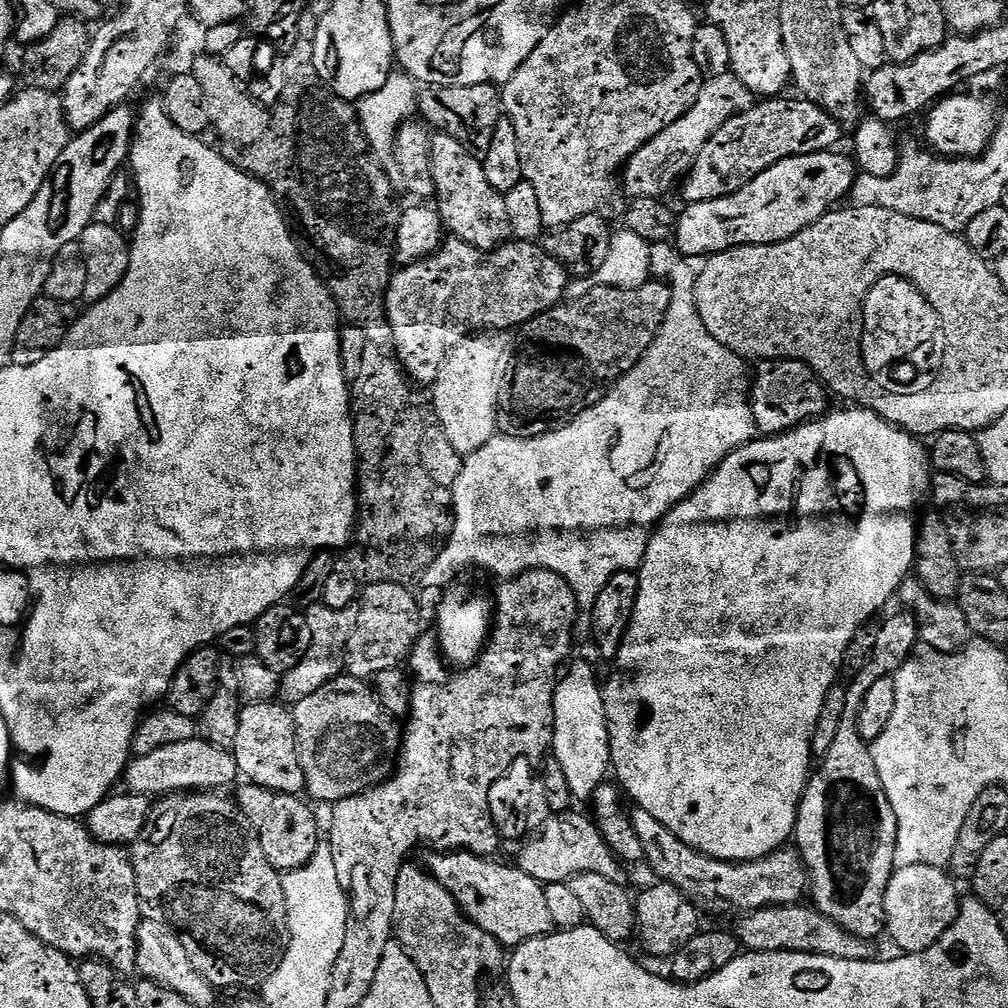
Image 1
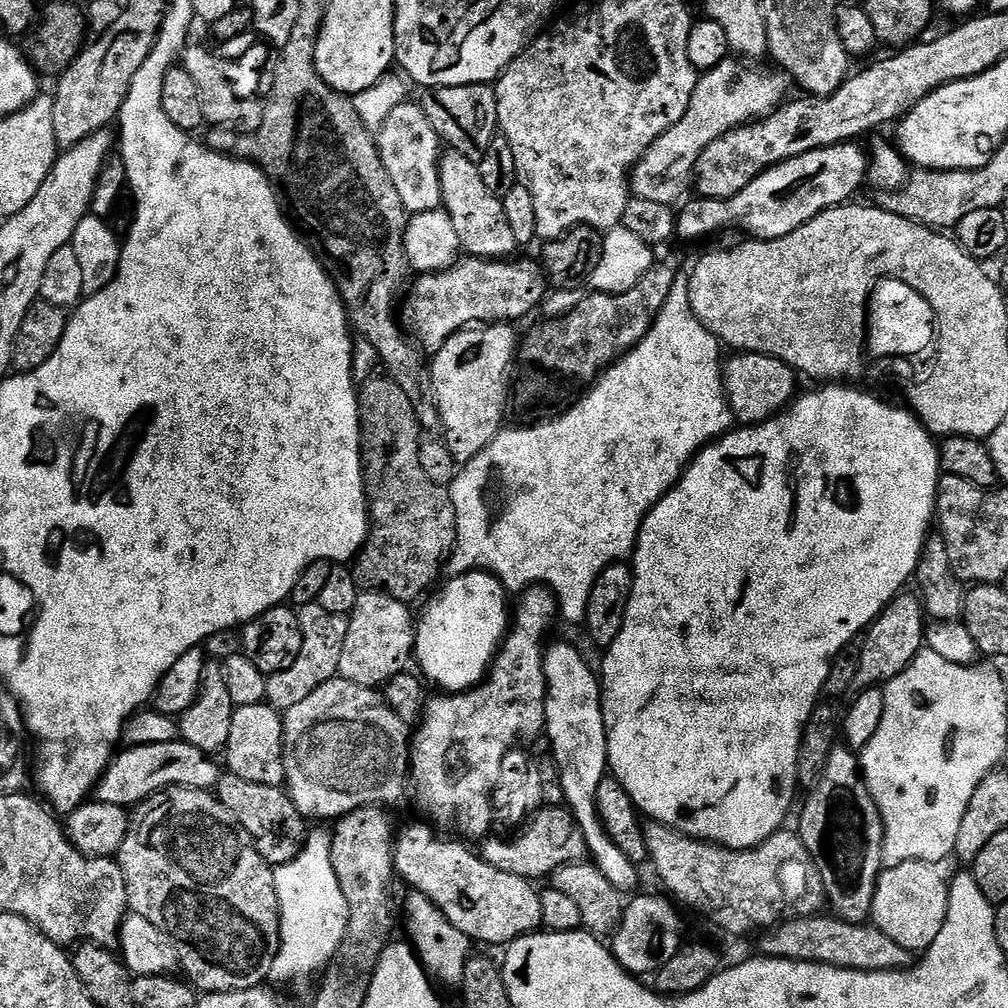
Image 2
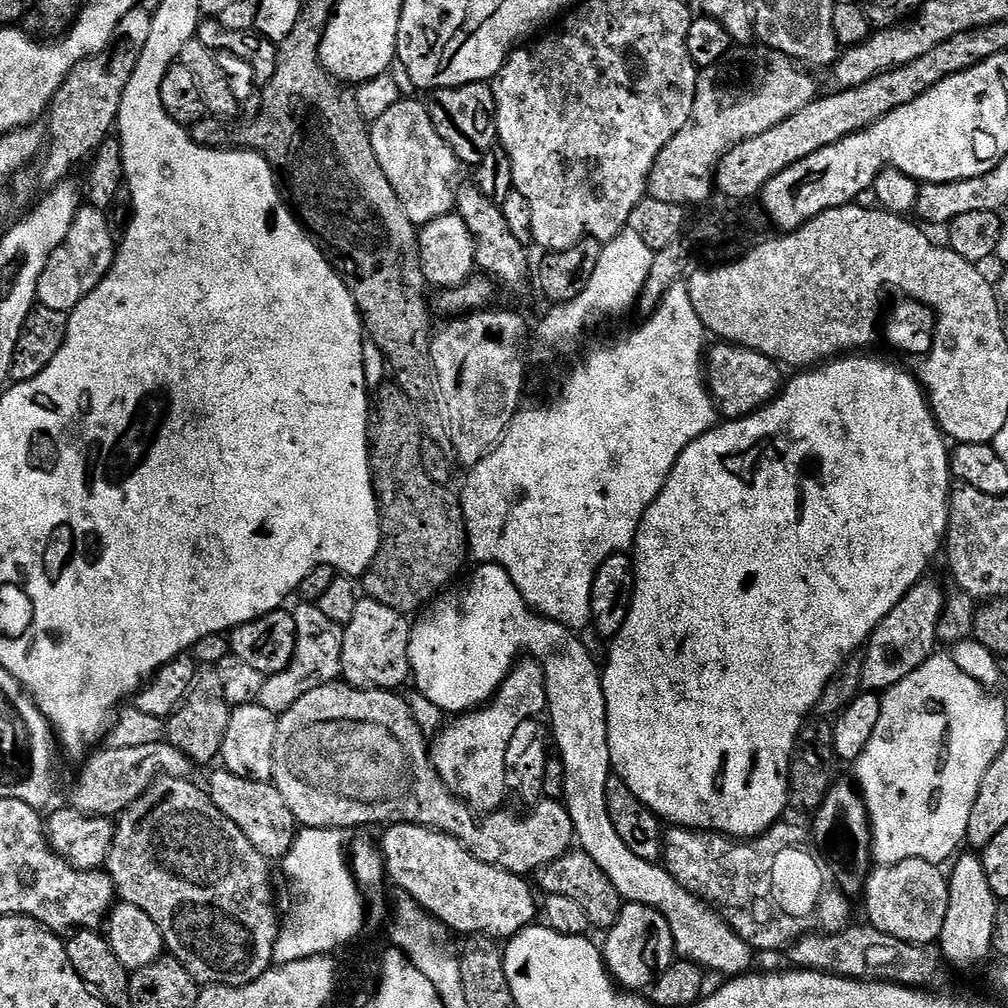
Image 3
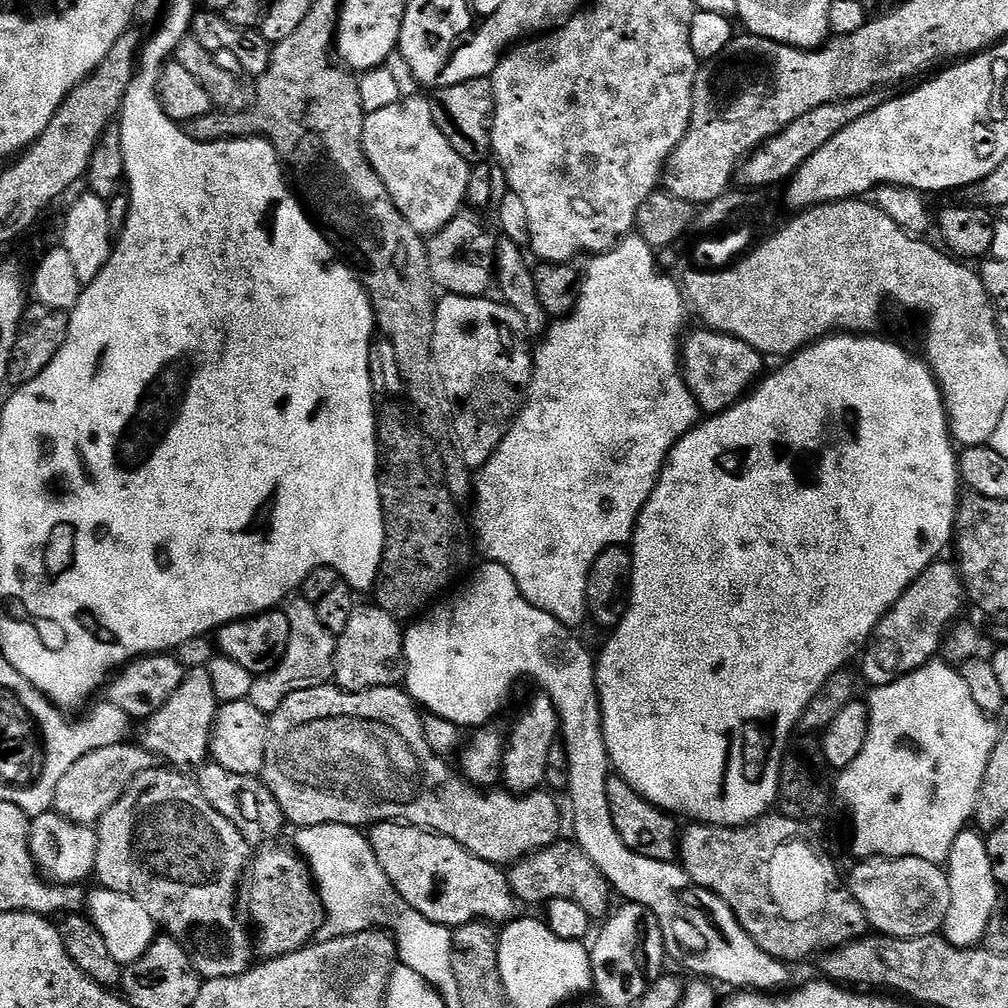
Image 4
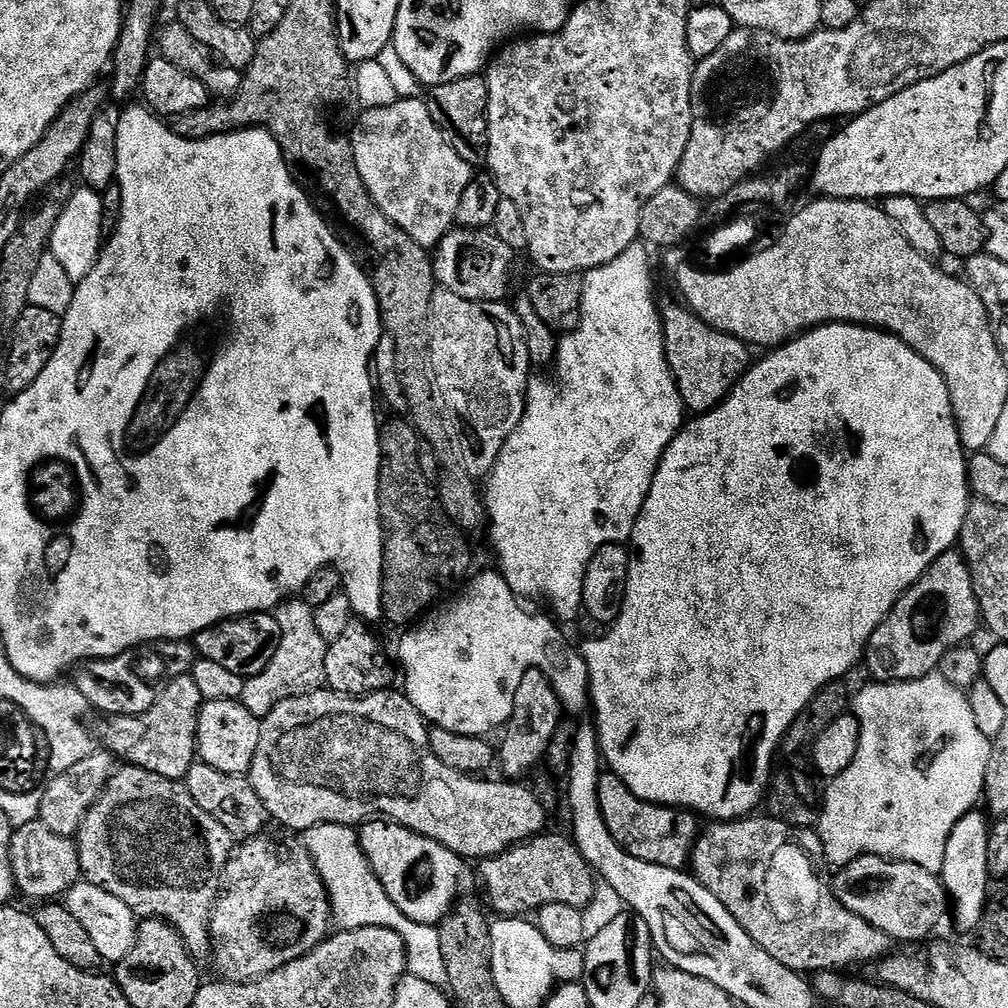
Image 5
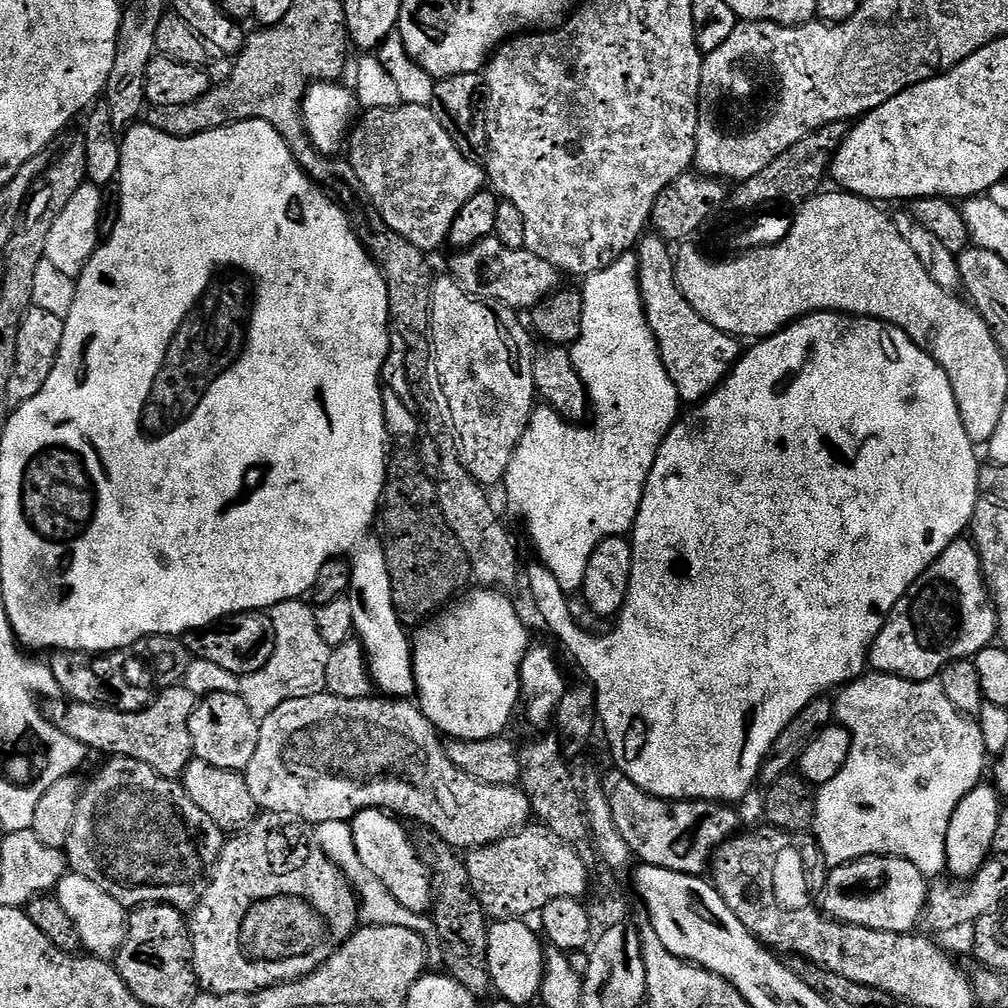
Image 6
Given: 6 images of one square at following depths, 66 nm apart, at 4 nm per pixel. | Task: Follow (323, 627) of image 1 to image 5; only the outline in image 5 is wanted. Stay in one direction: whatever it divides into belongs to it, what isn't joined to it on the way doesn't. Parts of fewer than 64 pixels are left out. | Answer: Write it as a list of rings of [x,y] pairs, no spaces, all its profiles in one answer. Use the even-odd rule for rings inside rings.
[[[289,598],[275,609],[278,626],[282,626],[282,642],[278,646],[278,654],[262,670],[262,674],[249,676],[244,681],[244,689],[240,695],[240,703],[250,710],[250,714],[265,717],[278,706],[278,702],[286,702],[295,696],[307,692],[315,692],[325,683],[326,654],[328,643],[318,634],[318,626],[314,624],[314,609],[302,598]]]

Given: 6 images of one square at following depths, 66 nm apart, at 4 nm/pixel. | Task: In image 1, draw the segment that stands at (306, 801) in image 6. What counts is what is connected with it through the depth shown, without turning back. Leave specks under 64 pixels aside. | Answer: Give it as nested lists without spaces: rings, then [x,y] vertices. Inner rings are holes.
[[[341,674],[326,682],[322,690],[314,690],[310,698],[302,698],[291,714],[307,795],[331,806],[374,788],[385,779],[386,772],[380,769],[380,763],[392,747],[392,751],[397,747],[398,724],[377,704],[365,681]],[[549,815],[548,821],[523,845],[525,848],[521,850],[518,860],[520,869],[542,885],[566,884],[578,874],[598,874],[614,884],[623,885],[625,869],[608,848],[595,823],[587,815],[572,815]]]

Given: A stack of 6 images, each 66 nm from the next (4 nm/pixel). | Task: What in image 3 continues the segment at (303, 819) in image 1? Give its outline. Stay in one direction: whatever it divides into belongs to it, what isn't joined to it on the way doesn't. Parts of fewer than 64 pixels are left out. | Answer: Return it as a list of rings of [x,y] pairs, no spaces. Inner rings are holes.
[[[219,770],[206,783],[206,791],[209,800],[246,838],[250,838],[250,846],[258,850],[269,861],[279,861],[290,850],[292,843],[296,841],[298,825],[294,814],[290,814],[290,808],[286,806],[286,800],[282,794],[278,794],[276,785],[263,780],[247,780],[238,774],[227,770]]]

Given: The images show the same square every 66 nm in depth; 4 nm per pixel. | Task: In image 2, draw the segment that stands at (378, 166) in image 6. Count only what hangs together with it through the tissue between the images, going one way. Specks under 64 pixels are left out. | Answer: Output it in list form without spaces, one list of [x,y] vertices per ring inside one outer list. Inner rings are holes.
[[[405,102],[395,107],[376,137],[383,165],[394,182],[394,188],[398,190],[405,211],[416,215],[437,211],[443,203],[440,178],[442,141],[426,118],[423,107],[412,103]]]

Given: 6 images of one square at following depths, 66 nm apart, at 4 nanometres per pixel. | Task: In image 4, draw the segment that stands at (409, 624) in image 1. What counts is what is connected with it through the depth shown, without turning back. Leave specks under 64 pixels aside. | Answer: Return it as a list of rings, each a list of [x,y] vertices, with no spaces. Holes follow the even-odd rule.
[[[375,603],[358,606],[350,614],[346,630],[336,636],[334,684],[345,692],[368,692],[371,688],[395,688],[403,685],[406,674],[404,633],[401,621],[395,620]]]

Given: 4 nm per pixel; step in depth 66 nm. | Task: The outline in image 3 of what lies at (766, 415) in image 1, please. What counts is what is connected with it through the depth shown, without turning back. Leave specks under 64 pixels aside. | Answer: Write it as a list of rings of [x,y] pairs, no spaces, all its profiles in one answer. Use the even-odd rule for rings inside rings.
[[[716,342],[706,352],[703,363],[704,379],[708,393],[712,395],[712,402],[717,413],[724,420],[740,420],[757,412],[759,408],[772,403],[780,395],[782,379],[780,380],[781,365],[768,356],[758,354],[740,344]]]

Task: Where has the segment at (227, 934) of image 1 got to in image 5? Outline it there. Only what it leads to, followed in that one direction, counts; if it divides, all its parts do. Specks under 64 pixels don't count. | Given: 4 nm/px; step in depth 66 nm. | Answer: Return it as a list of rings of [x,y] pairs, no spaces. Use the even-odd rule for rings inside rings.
[[[124,766],[121,769],[121,772],[119,769],[112,779],[108,781],[107,788],[100,795],[95,806],[84,816],[84,820],[80,823],[80,831],[75,837],[76,849],[80,851],[80,870],[83,879],[87,883],[114,894],[114,898],[122,898],[122,902],[126,902],[126,906],[130,906],[137,917],[155,918],[165,920],[167,924],[173,924],[180,937],[184,940],[184,945],[188,947],[188,951],[192,953],[197,961],[203,962],[207,956],[208,959],[210,956],[212,909],[216,907],[216,901],[222,891],[222,877],[225,875],[228,861],[234,855],[234,837],[226,830],[226,826],[222,826],[222,822],[215,820],[206,810],[202,810],[202,806],[198,806],[198,802],[194,802],[194,798],[190,798],[188,789],[184,787],[181,781],[162,778],[145,768]]]

